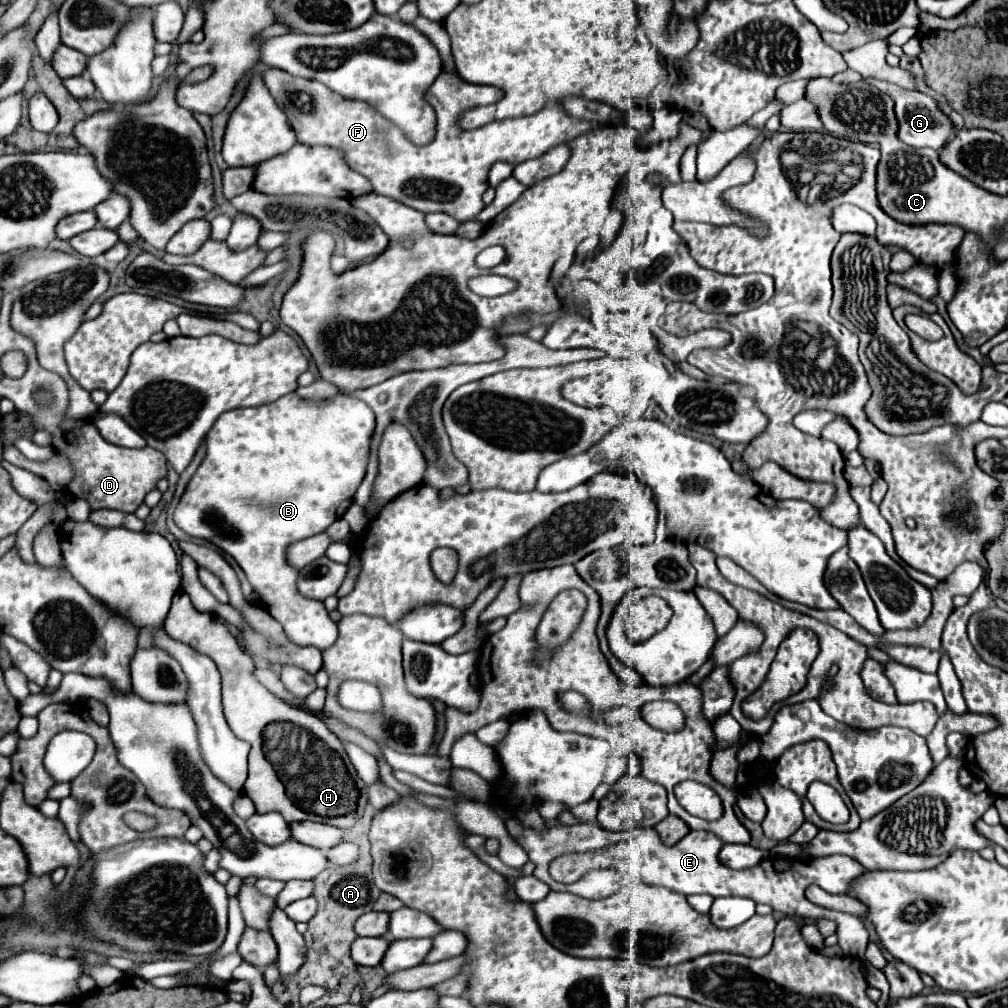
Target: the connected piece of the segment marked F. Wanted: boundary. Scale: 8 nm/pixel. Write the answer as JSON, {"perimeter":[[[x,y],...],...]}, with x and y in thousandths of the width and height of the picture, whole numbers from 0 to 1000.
{"perimeter":[[[264,68],[262,80],[272,100],[284,112],[296,140],[304,144],[329,144],[339,148],[345,164],[367,178],[371,191],[395,197],[419,211],[444,211],[456,221],[468,217],[480,207],[478,193],[484,188],[484,170],[488,162],[502,160],[512,164],[516,160],[536,156],[546,146],[563,142],[589,126],[597,126],[597,122],[563,114],[558,102],[544,102],[536,112],[460,130],[454,124],[454,116],[474,104],[486,104],[486,86],[462,82],[454,74],[438,70],[437,78],[433,78],[421,94],[433,110],[433,138],[427,144],[413,146],[389,120],[381,118],[375,110],[369,110],[365,102],[339,98],[321,82],[292,76],[280,68]]]}

